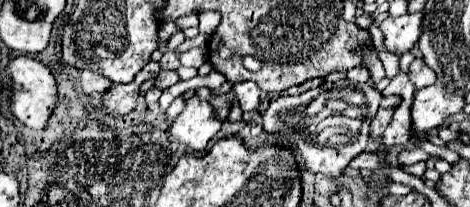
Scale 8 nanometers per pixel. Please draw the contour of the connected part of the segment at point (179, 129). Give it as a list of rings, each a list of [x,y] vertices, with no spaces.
[[[198,96],[186,100],[184,110],[170,126],[172,136],[192,150],[204,150],[212,136],[220,130],[220,122],[212,116],[212,106]]]

